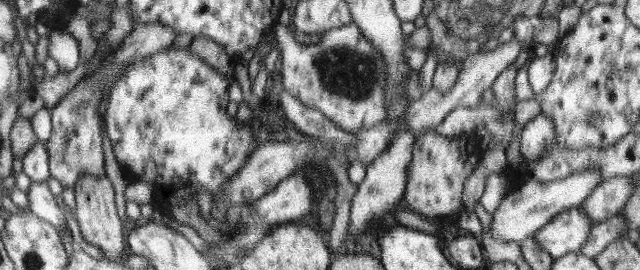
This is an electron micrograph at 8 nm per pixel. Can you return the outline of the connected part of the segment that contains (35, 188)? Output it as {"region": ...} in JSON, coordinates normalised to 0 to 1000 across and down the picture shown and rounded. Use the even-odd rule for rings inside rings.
{"region":[[[50,670],[45,685],[45,759],[44,770],[52,781],[59,804],[77,819],[89,844],[95,844],[95,859],[108,848],[95,752],[80,704],[73,674],[59,678]]]}

